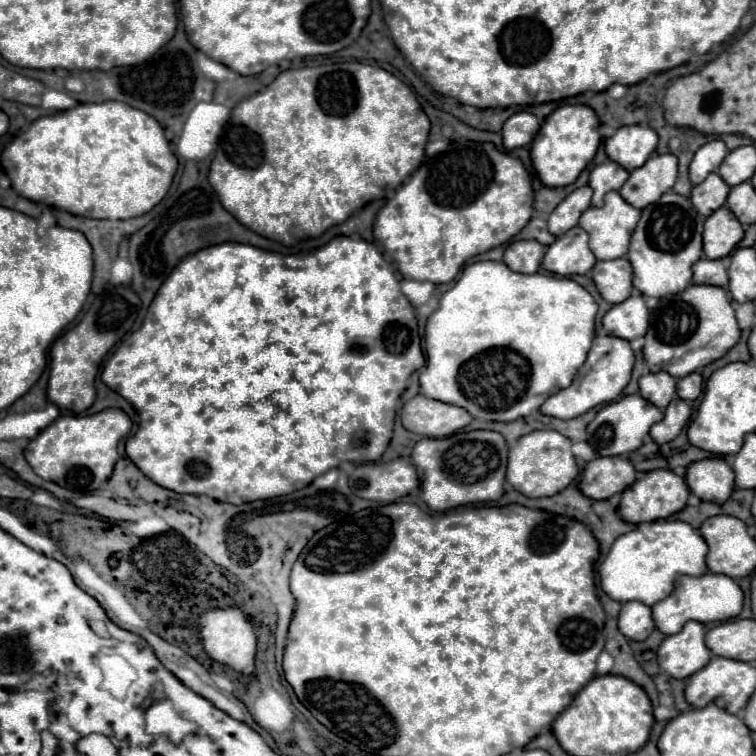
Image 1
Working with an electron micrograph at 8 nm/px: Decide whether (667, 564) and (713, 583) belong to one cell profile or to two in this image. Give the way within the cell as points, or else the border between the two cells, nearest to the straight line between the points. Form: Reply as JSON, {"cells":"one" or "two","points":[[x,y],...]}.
{"cells":"two","points":[[652,607],[673,592],[674,583],[680,575],[702,576],[708,571]]}

